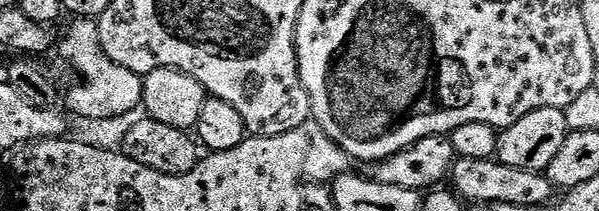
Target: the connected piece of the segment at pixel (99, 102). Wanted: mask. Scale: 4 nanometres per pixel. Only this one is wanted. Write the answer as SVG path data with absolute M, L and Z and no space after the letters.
M75 18L70 22L72 24L68 26L67 33L64 36L62 33L57 52L75 67L76 74L81 78L65 94L65 100L67 96L67 104L74 113L72 115L87 119L113 118L142 105L144 79L135 71L125 70L125 66L117 66L117 62L105 54L98 23L91 18Z

